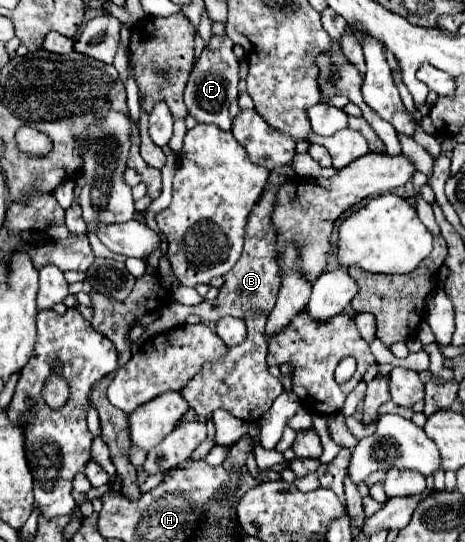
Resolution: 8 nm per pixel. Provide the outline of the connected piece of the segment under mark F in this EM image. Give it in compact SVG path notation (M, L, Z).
M211 38L199 56L195 68L191 70L185 88L185 106L189 116L201 124L215 124L229 132L233 128L233 118L239 114L237 104L237 82L239 82L239 62L233 54L233 42L229 38Z

